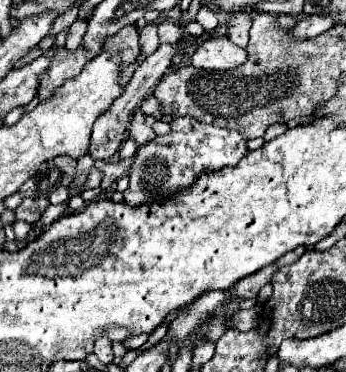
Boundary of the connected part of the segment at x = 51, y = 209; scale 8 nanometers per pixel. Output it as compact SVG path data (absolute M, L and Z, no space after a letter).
M59 204L48 206L44 211L43 216L35 223L32 224L32 227L44 227L45 225L49 225L50 221L55 221L60 218L64 211L66 210L68 204Z

